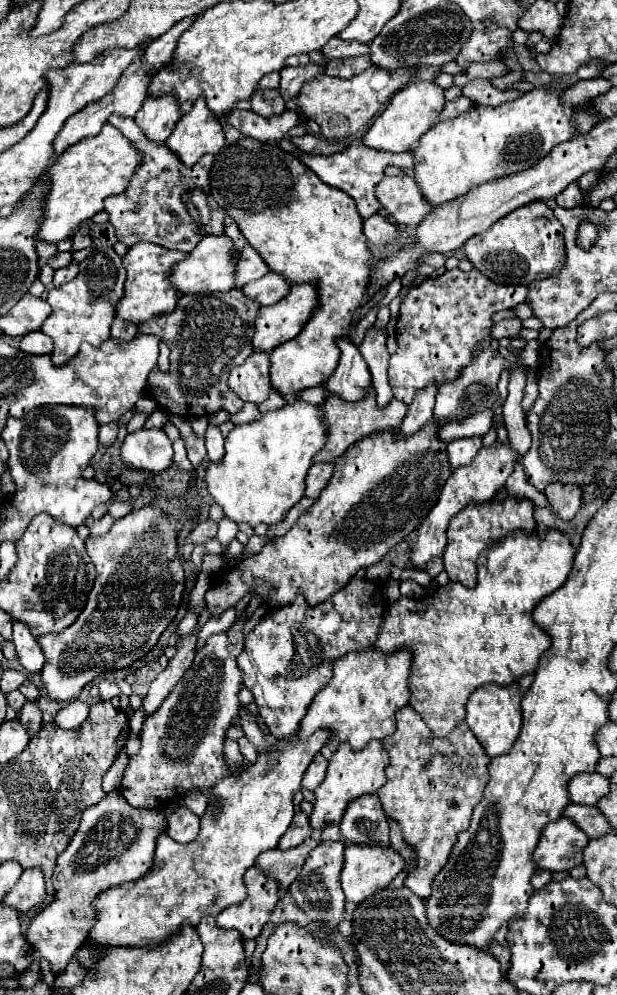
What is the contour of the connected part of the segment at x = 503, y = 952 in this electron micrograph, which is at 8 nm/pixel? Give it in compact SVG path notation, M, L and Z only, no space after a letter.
M495 944L495 948L491 948L491 954L499 960L499 964L501 964L501 972L505 974L507 968L509 968L509 956L511 956L509 948L499 948L499 944Z

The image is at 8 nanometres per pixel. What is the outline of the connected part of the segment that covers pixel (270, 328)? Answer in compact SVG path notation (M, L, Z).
M303 282L303 284L295 284L291 288L291 292L283 300L279 300L277 304L263 306L259 310L259 316L257 316L257 322L255 322L253 348L263 350L263 352L271 352L279 344L287 342L287 340L293 340L303 330L303 326L309 322L313 312L317 310L317 302L319 302L317 282Z

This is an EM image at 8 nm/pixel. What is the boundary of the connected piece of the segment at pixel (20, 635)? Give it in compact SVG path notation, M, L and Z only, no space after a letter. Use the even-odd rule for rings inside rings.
M19 620L13 622L13 644L17 648L17 658L19 658L21 666L31 674L39 674L43 670L45 656L39 648L37 640L27 630L27 626Z

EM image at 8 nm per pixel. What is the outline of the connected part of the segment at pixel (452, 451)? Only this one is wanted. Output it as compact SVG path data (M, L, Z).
M471 436L471 438L463 438L463 440L451 442L447 446L451 468L459 468L459 466L471 464L471 460L479 452L479 448L481 448L481 438L479 436Z

